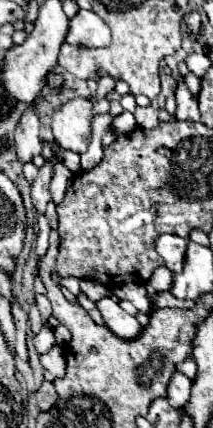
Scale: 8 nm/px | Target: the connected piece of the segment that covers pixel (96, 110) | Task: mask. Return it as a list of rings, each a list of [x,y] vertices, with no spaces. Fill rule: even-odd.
[[[74,98],[66,102],[52,118],[54,140],[76,154],[84,154],[90,142],[90,122],[96,114],[104,114],[110,110],[110,102],[106,98],[96,104],[90,98]]]

